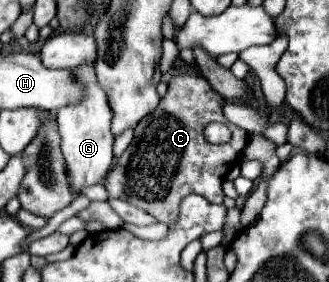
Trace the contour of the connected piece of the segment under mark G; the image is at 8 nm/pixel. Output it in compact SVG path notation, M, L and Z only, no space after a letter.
M84 65L84 69L74 69L74 75L78 77L78 81L84 81L86 101L80 101L80 105L70 105L70 107L60 109L58 127L60 127L60 135L62 135L62 153L64 153L64 159L68 165L70 187L74 193L80 195L84 187L102 183L106 179L108 171L112 169L114 137L110 133L112 111L108 109L108 99L104 97L104 89L100 89L100 85L96 85L94 67Z

